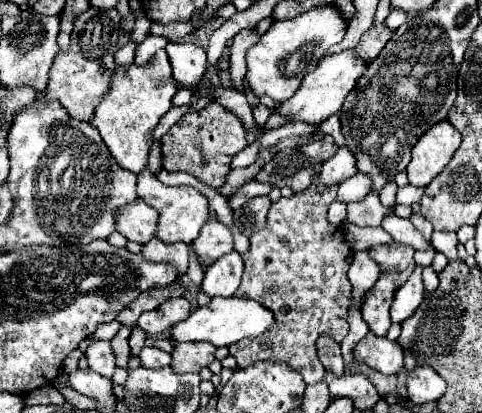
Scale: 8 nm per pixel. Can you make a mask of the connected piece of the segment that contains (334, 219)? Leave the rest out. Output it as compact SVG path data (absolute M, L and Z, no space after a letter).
M333 201L329 205L329 223L333 227L341 227L341 223L345 221L345 209L347 209L347 205L339 203L339 201Z

